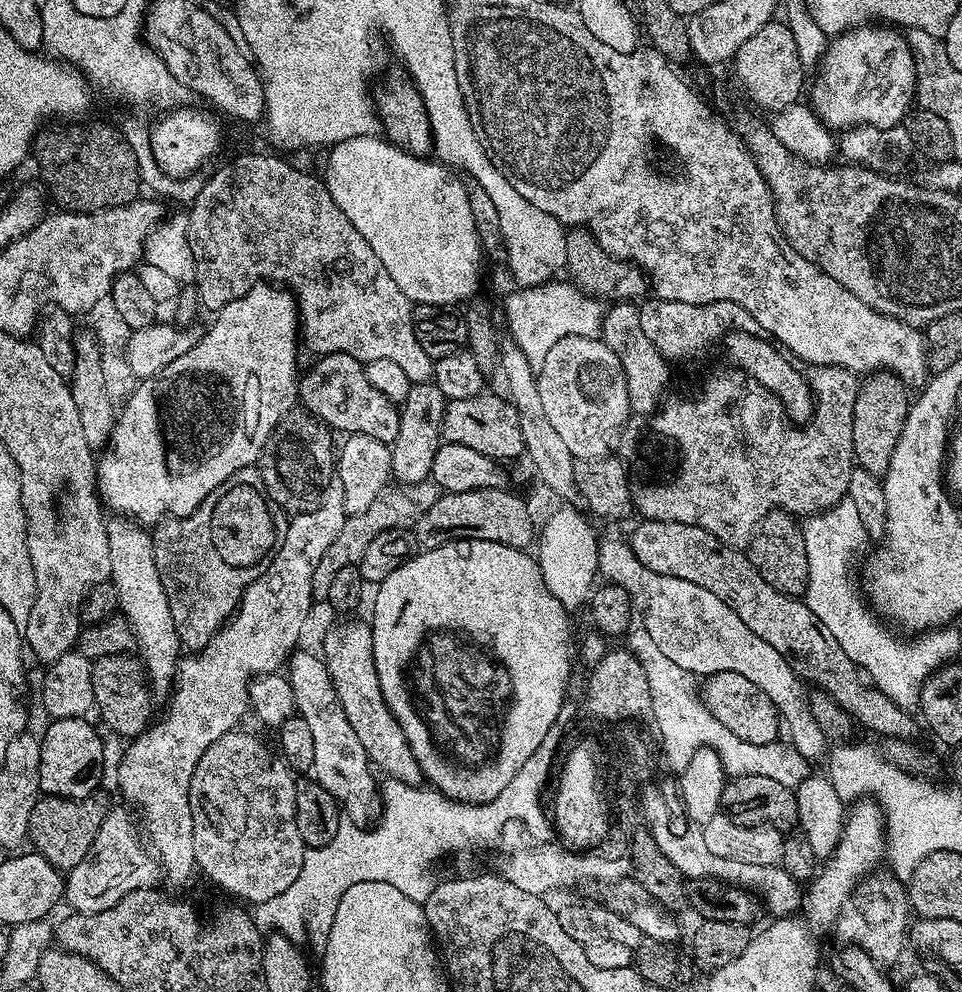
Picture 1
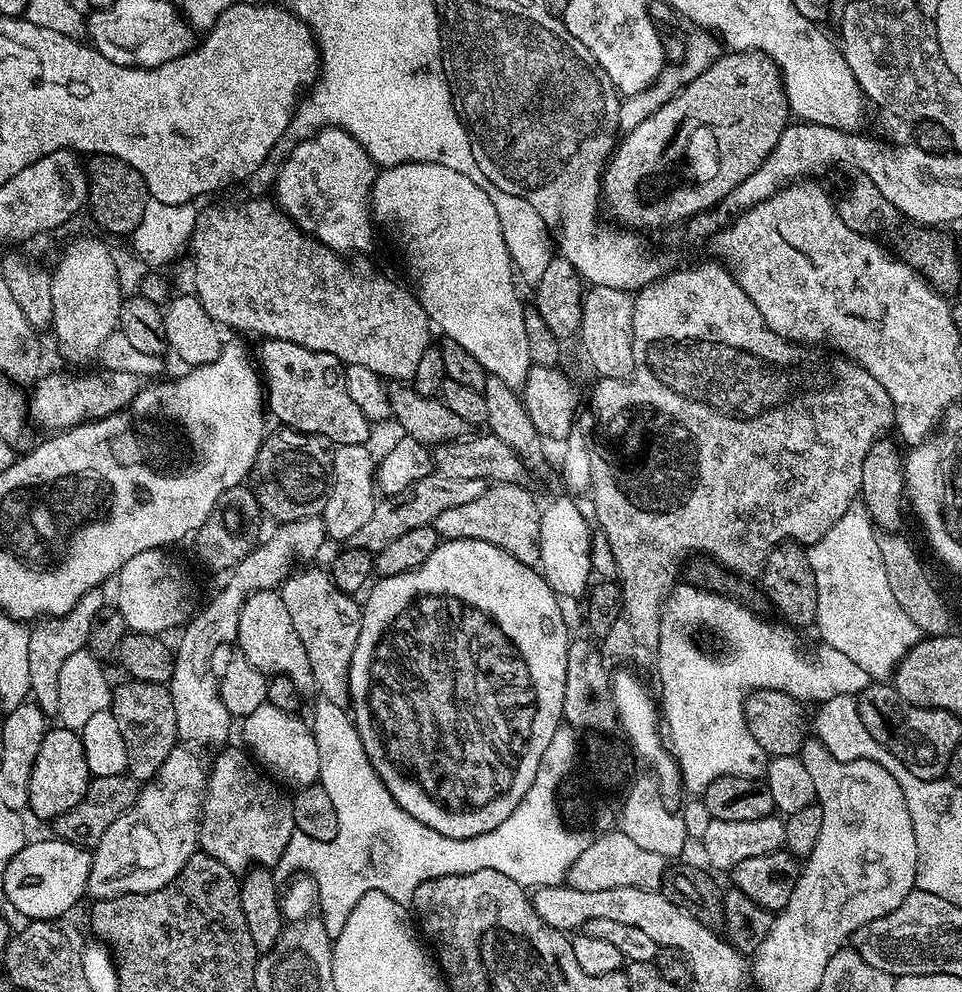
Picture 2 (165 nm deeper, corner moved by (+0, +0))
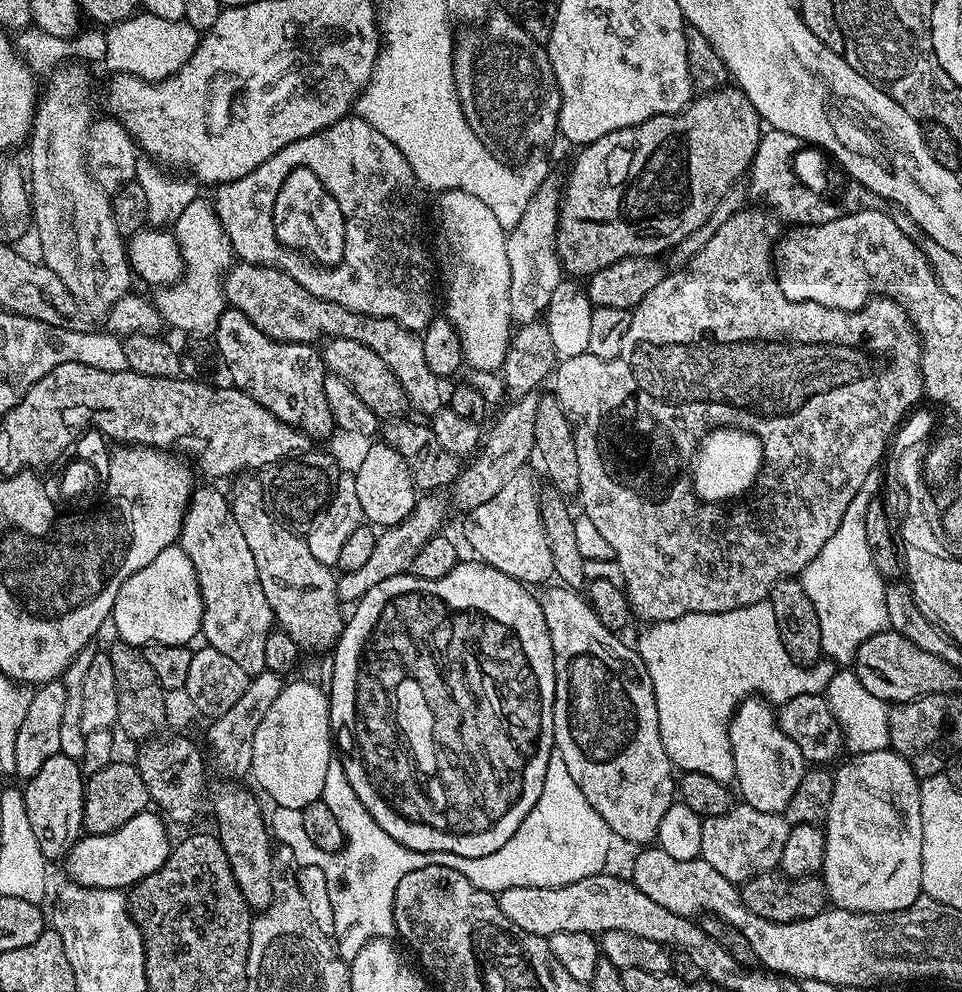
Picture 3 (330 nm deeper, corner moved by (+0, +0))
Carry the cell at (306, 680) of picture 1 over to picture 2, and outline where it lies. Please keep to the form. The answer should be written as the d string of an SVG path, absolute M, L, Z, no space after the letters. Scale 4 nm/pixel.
M279 591L256 592L244 599L235 643L240 644L239 655L246 657L250 666L259 668L265 674L290 678L301 694L315 689L306 646L302 646L302 638L298 638L298 630L294 630L294 622L290 622L290 610L286 610L286 602L282 602Z

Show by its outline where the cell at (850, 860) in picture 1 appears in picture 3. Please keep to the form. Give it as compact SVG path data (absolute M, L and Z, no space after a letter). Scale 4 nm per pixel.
M883 746L884 748L873 747L871 750L866 752L858 752L849 755L848 761L841 766L840 769L835 769L834 772L834 798L830 798L830 810L828 811L828 819L824 821L822 827L824 829L824 837L826 838L826 854L824 855L824 866L822 869L822 879L824 881L824 888L828 891L829 901L835 907L845 908L851 912L893 912L894 910L906 910L906 906L910 906L913 902L917 900L924 891L922 886L922 802L920 801L920 786L922 783L921 777L917 776L915 772L912 771L910 762L906 762L906 758L902 758L893 752L891 747Z

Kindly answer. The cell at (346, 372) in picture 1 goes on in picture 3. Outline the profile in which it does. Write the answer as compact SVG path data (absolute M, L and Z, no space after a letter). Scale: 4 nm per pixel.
M231 306L225 307L218 318L214 342L228 367L228 376L232 379L229 381L266 406L274 418L300 429L310 438L332 435L334 425L324 390L324 357L313 345L282 344L272 340L262 334L242 310Z

